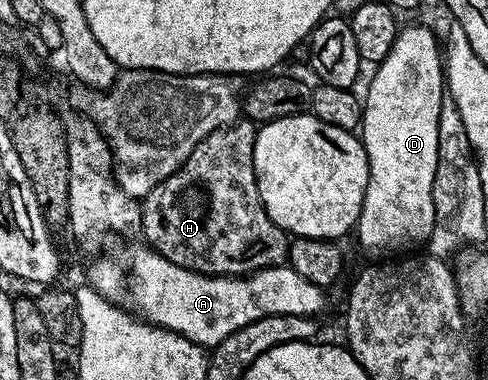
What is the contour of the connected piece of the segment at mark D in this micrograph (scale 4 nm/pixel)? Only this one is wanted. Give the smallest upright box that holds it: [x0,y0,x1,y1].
[357,27,445,257]

